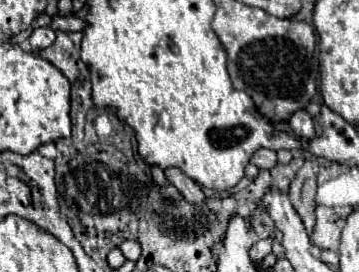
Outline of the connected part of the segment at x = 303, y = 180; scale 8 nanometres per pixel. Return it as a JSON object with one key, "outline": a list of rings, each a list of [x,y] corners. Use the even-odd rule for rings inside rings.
{"outline":[[[305,160],[303,168],[297,172],[295,180],[289,188],[291,204],[295,206],[297,214],[301,216],[307,234],[311,236],[311,230],[315,230],[315,192],[317,192],[317,180],[311,160]]]}

